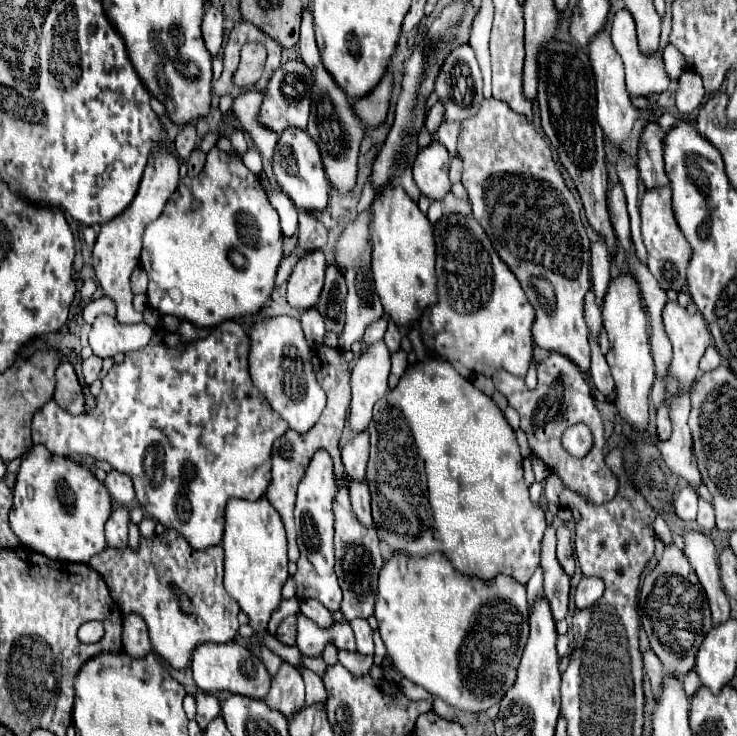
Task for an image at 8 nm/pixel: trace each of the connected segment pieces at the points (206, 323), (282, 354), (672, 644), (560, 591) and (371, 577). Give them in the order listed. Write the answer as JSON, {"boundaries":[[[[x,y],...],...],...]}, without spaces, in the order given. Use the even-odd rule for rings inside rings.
{"boundaries":[[[[213,148],[207,154],[203,172],[197,178],[181,180],[175,194],[167,200],[163,214],[145,228],[141,266],[149,276],[147,306],[157,310],[161,316],[169,314],[199,328],[213,328],[225,320],[255,316],[271,300],[281,260],[283,242],[279,216],[267,202],[259,176],[247,170],[239,158]],[[231,252],[239,252],[247,258],[247,266],[243,270],[233,266],[229,258]]],[[[277,316],[261,320],[251,328],[249,366],[253,384],[269,400],[271,408],[287,420],[289,428],[299,434],[307,432],[319,420],[325,408],[325,392],[315,378],[311,350],[313,348],[305,340],[301,322],[297,318]]],[[[675,544],[665,546],[661,560],[645,576],[639,594],[639,614],[651,650],[655,650],[665,672],[675,674],[677,678],[691,672],[691,668],[695,666],[697,650],[707,632],[713,628],[713,622],[707,596],[703,594],[703,586],[699,584],[695,570],[691,570],[691,564],[687,562],[683,550],[679,550]]],[[[549,526],[543,536],[541,568],[543,568],[543,598],[547,598],[553,618],[563,620],[567,616],[567,602],[569,602],[569,576],[563,572],[555,556],[553,526]]],[[[347,482],[337,486],[335,496],[335,574],[339,578],[339,586],[343,590],[343,602],[341,602],[341,614],[345,620],[355,618],[369,618],[373,616],[375,598],[377,598],[377,576],[383,568],[383,556],[379,550],[379,538],[375,530],[365,528],[353,514],[351,502],[349,502],[349,488]]]]}

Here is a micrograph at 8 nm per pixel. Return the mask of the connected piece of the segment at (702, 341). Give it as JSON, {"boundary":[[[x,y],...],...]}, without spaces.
{"boundary":[[[679,302],[665,304],[663,324],[673,344],[671,374],[689,390],[699,370],[699,358],[711,342],[711,332],[699,312],[689,314]]]}

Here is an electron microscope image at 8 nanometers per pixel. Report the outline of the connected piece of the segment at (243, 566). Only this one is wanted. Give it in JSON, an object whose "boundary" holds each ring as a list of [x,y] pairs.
{"boundary":[[[233,498],[227,504],[225,510],[225,525],[223,532],[224,550],[224,579],[225,590],[231,594],[231,598],[239,604],[239,608],[249,616],[249,626],[263,634],[267,630],[271,614],[281,604],[281,588],[287,580],[287,540],[285,540],[285,528],[275,508],[267,502],[267,498],[259,498],[255,502],[251,500],[239,500]]]}

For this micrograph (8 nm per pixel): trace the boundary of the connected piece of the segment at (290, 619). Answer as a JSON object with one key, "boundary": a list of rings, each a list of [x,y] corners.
{"boundary":[[[287,616],[287,618],[283,618],[283,622],[281,622],[279,628],[277,628],[277,640],[281,640],[285,646],[293,646],[293,644],[295,644],[295,636],[297,636],[295,618],[297,618],[297,616]]]}

